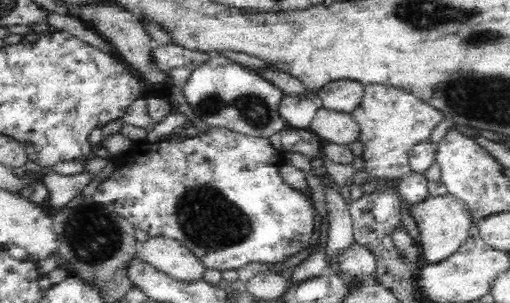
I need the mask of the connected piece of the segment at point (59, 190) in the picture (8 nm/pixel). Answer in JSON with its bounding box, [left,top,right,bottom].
[40,172,92,211]

